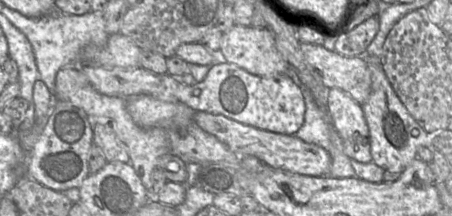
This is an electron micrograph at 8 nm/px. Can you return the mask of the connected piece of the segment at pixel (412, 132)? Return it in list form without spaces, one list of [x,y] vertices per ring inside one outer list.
[[[367,57],[366,60],[371,70],[371,93],[368,100],[361,106],[369,129],[372,161],[384,170],[402,173],[417,157],[418,148],[426,146],[427,132],[411,116],[396,95],[384,72],[381,58]]]

